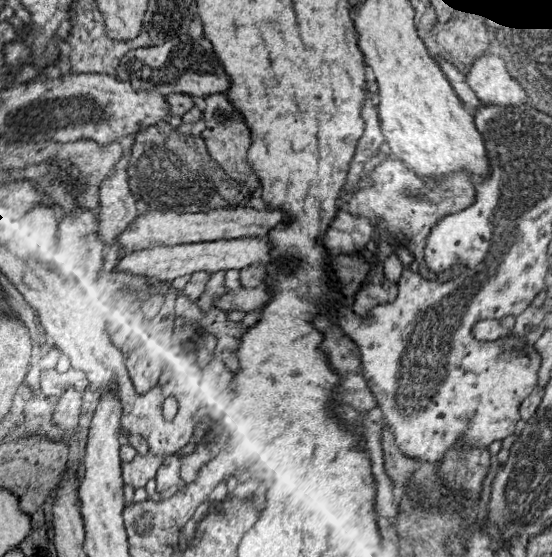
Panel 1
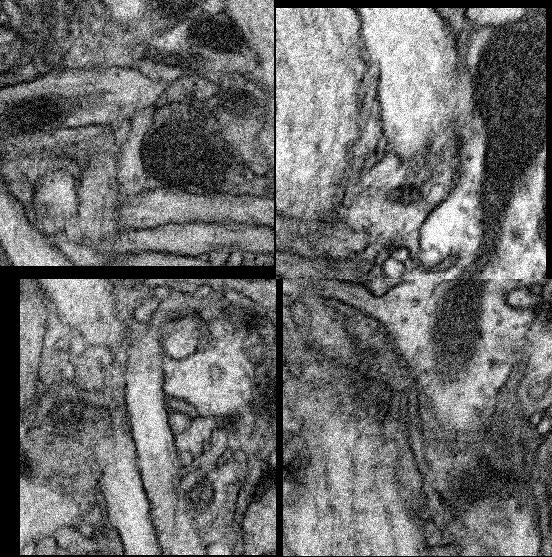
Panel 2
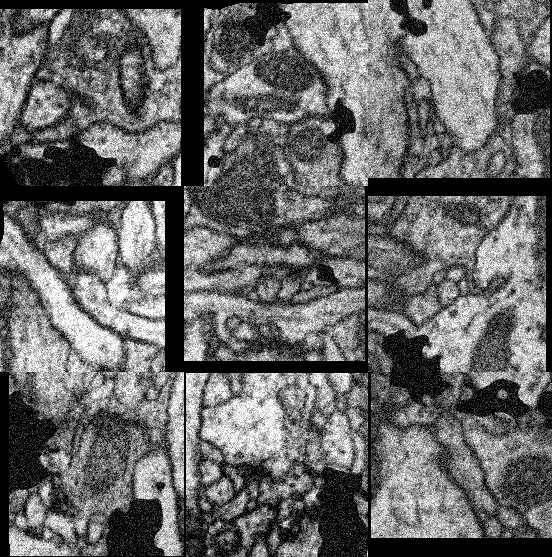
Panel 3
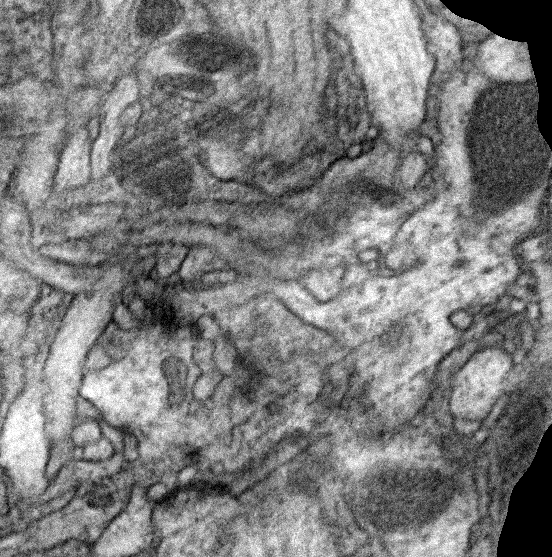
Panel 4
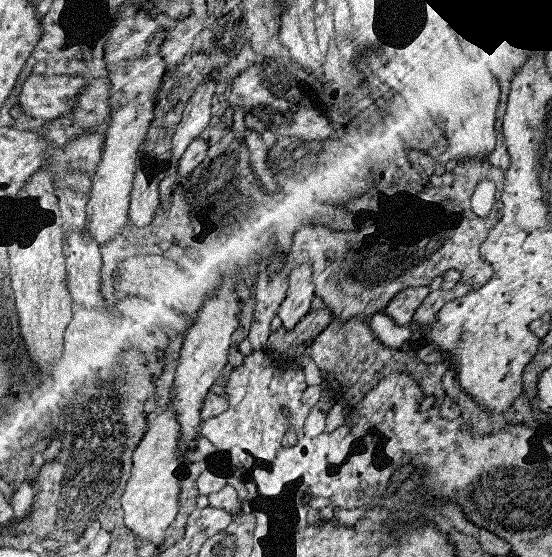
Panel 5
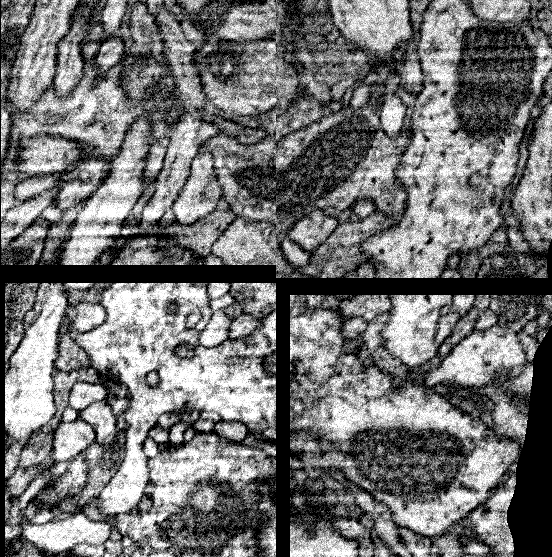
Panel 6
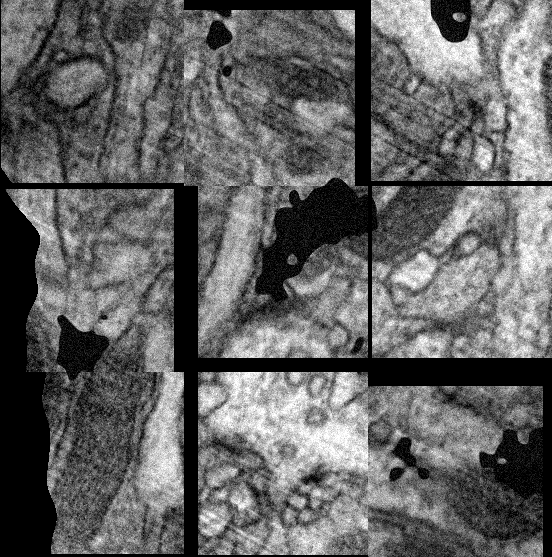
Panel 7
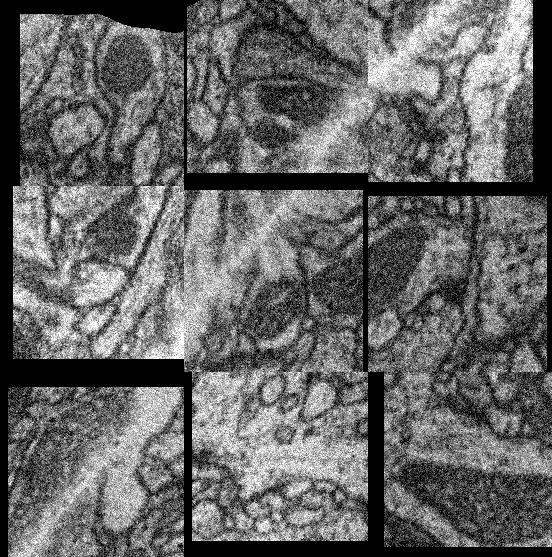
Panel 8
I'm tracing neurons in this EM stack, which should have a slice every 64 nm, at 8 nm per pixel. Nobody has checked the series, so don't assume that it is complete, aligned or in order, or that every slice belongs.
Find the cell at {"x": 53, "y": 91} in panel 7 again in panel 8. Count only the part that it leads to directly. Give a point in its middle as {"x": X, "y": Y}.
{"x": 72, "y": 130}

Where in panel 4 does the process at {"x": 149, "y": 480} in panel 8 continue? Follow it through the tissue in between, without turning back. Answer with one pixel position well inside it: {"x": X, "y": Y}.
{"x": 84, "y": 410}

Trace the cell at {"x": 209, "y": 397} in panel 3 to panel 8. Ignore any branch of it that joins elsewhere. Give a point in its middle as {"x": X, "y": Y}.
{"x": 168, "y": 448}

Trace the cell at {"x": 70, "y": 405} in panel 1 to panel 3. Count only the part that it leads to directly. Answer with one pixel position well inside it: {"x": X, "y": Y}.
{"x": 128, "y": 373}

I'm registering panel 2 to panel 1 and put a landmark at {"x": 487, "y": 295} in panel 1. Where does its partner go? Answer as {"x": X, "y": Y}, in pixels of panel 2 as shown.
{"x": 494, "y": 275}

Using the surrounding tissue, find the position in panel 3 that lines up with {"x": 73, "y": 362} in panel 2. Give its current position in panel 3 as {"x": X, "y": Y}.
{"x": 118, "y": 392}

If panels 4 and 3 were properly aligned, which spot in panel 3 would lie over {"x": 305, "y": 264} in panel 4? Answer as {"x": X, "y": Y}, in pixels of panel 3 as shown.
{"x": 399, "y": 290}

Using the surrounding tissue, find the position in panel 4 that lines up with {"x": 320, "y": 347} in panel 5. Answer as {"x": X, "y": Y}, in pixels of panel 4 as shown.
{"x": 223, "y": 306}

